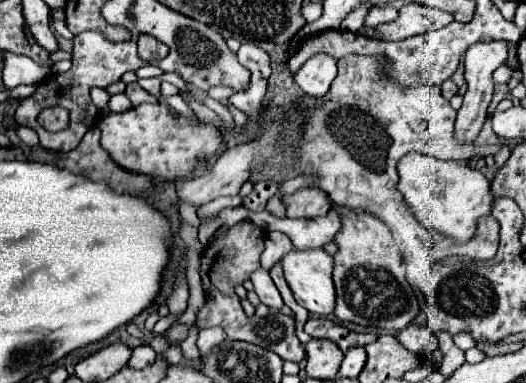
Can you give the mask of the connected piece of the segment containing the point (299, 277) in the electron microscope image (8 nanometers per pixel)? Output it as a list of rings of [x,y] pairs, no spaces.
[[[291,250],[289,254],[283,256],[281,260],[285,280],[295,296],[295,300],[307,308],[311,314],[319,316],[329,316],[335,308],[335,288],[333,288],[333,258],[325,250]]]

